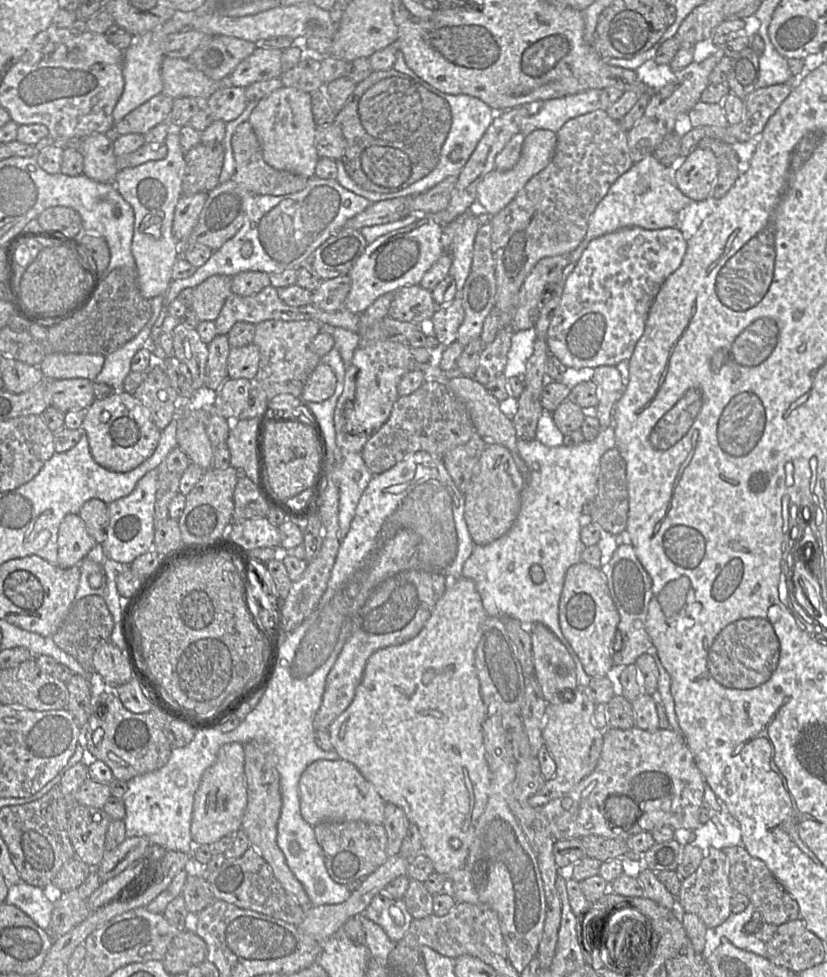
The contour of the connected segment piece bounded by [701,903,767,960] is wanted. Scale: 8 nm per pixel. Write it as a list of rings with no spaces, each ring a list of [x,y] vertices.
[[[749,903],[740,913],[731,913],[730,916],[715,928],[707,927],[706,946],[701,953],[704,960],[720,945],[721,938],[725,937],[734,946],[766,957],[766,943],[759,939],[755,933],[748,931],[748,922],[754,913],[754,906]]]

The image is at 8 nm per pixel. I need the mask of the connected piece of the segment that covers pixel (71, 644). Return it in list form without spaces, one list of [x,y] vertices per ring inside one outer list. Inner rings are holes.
[[[89,595],[74,601],[66,618],[52,635],[52,639],[60,649],[75,658],[85,670],[94,671],[94,653],[101,644],[110,642],[113,628],[114,620],[103,597]]]

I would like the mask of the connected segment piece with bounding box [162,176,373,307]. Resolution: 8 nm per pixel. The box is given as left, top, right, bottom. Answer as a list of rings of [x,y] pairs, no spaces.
[[[313,176],[301,191],[281,196],[252,195],[248,198],[244,223],[221,248],[214,250],[208,261],[185,279],[172,281],[162,295],[164,307],[179,293],[195,288],[213,275],[234,275],[245,271],[266,274],[298,269],[306,258],[329,237],[337,234],[348,219],[362,212],[373,202],[344,188],[334,179]]]

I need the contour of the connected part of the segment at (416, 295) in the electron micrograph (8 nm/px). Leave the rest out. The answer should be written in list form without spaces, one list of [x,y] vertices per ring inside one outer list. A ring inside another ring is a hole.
[[[414,284],[394,291],[388,315],[399,321],[419,325],[422,322],[429,322],[437,308],[431,291]]]

